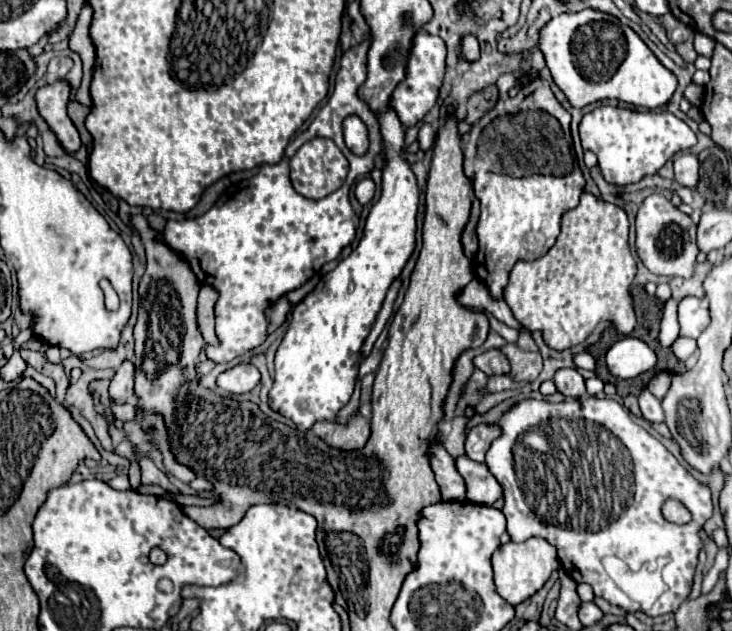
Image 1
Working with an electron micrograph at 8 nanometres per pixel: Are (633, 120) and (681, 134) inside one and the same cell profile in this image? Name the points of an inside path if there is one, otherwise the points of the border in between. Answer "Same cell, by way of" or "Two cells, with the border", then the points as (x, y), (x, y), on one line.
Same cell, by way of (679, 137)

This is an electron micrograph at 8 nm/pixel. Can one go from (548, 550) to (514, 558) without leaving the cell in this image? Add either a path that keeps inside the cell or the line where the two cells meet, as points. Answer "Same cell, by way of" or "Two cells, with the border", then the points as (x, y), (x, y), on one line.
Same cell, by way of (532, 559)

